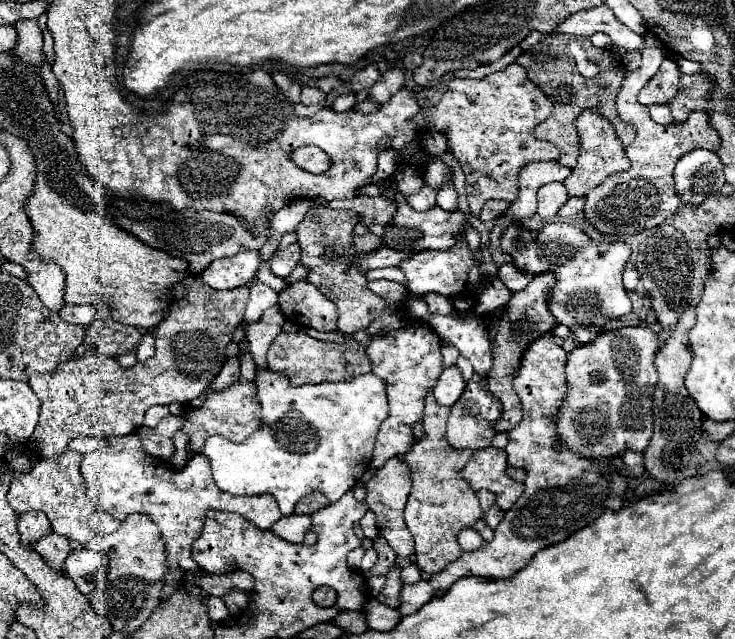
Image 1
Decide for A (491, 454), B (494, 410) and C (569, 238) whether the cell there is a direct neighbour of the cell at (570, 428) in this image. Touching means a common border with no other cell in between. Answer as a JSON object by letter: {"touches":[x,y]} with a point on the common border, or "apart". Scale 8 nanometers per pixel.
{"A":"apart","B":"apart","C":{"touches":[593,339]}}

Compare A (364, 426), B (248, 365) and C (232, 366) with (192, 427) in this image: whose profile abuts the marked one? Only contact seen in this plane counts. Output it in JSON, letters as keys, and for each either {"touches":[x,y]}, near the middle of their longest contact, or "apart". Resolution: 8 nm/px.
{"A":{"touches":[250,434]},"B":{"touches":[245,382]},"C":{"touches":[224,388]}}

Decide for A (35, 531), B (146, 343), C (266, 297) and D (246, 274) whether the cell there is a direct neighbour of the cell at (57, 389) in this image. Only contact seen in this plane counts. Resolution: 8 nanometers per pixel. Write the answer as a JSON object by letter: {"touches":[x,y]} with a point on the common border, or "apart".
{"A":"apart","B":{"touches":[155,349]},"C":{"touches":[247,303]},"D":{"touches":[220,288]}}

